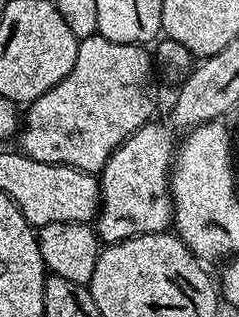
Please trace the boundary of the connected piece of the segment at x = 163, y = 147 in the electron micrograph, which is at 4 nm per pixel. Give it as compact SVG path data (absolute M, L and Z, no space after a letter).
M155 123L138 128L105 162L98 177L97 235L104 245L141 234L166 232L172 227L175 202L171 198L171 166L175 163L177 135L173 129Z

